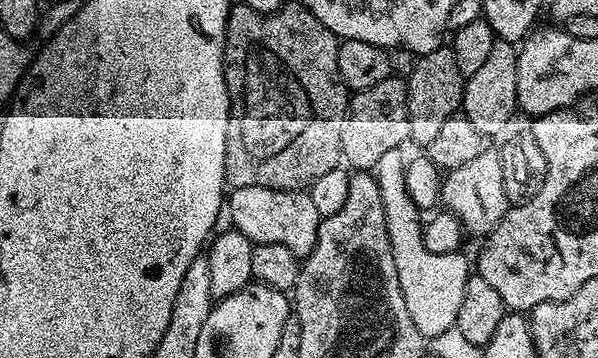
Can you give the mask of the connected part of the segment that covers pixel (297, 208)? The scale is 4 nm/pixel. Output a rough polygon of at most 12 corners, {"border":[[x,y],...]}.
{"border":[[235,187],[227,215],[253,244],[308,257],[323,216],[308,190]]}

